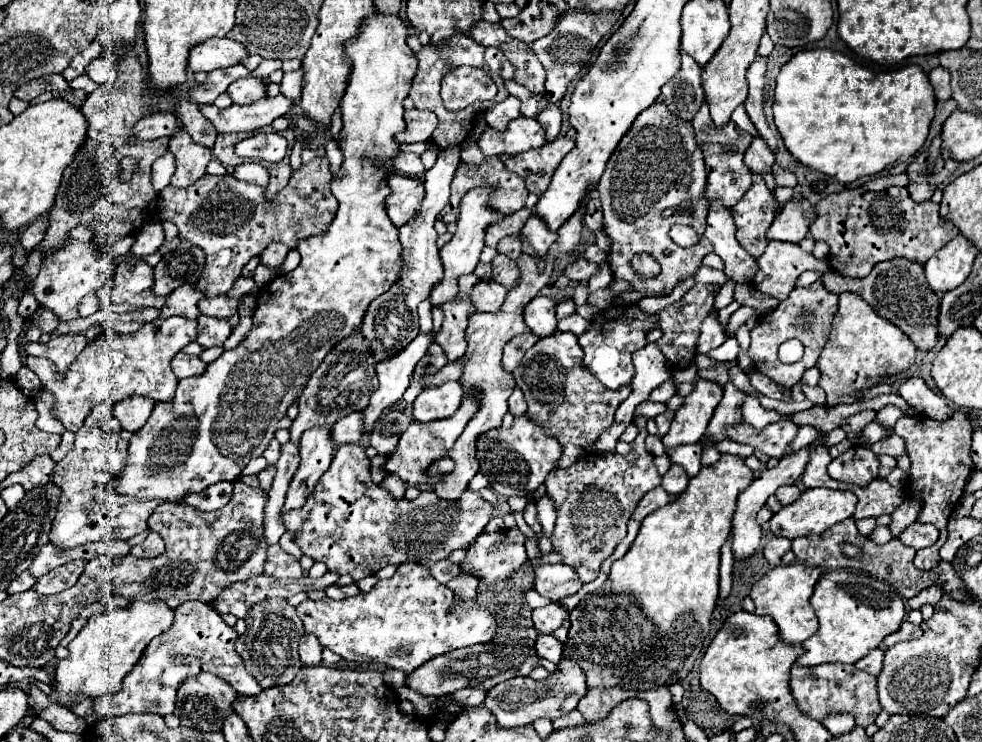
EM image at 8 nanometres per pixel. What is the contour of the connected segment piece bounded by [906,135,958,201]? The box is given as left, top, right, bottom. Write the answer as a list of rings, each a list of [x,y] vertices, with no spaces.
[[[936,135],[932,145],[926,151],[914,155],[912,163],[906,169],[908,179],[910,179],[908,183],[910,197],[914,201],[930,199],[932,193],[952,177],[956,167],[958,167],[958,161],[944,159],[942,137]]]

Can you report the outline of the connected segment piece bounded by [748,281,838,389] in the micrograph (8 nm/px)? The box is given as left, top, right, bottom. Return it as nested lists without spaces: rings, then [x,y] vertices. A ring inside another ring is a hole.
[[[820,281],[812,283],[810,287],[796,287],[790,293],[790,297],[780,301],[780,305],[772,313],[762,315],[756,323],[756,327],[750,331],[752,343],[748,347],[748,355],[754,363],[754,367],[760,373],[768,375],[776,385],[780,385],[784,389],[790,389],[794,383],[798,383],[802,373],[816,365],[822,345],[826,343],[826,337],[830,335],[830,325],[832,325],[832,319],[836,313],[836,303],[838,303],[838,297],[834,293],[826,291]],[[792,337],[798,337],[804,343],[806,351],[798,363],[784,365],[778,359],[778,347],[780,347],[780,343],[784,343],[786,339],[792,339]]]

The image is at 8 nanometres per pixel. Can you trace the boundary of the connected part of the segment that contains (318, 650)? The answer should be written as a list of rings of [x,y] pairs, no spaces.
[[[304,635],[300,639],[300,661],[304,665],[320,665],[322,663],[322,645],[314,635]]]

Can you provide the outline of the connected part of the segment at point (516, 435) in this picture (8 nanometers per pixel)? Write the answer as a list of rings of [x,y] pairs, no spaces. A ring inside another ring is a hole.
[[[526,413],[516,417],[512,427],[490,429],[476,441],[476,459],[480,463],[480,473],[488,477],[488,487],[502,497],[526,495],[528,491],[538,489],[544,483],[546,475],[554,469],[560,455],[562,447],[558,441],[554,441],[554,437],[548,435],[546,429]]]

